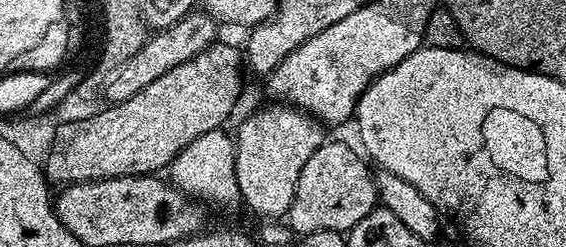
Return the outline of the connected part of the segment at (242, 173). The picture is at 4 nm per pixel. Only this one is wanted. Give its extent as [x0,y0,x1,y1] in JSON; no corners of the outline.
[236,104,326,220]

